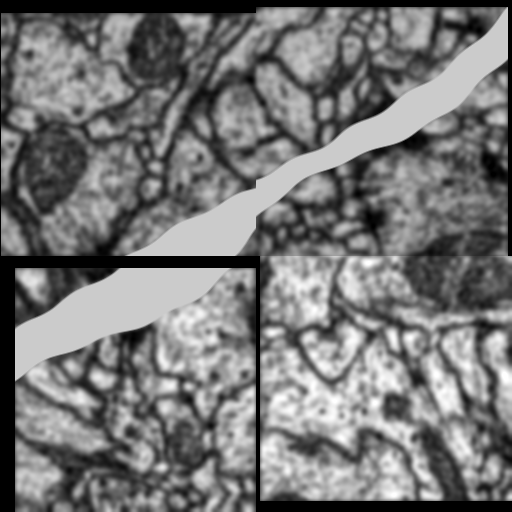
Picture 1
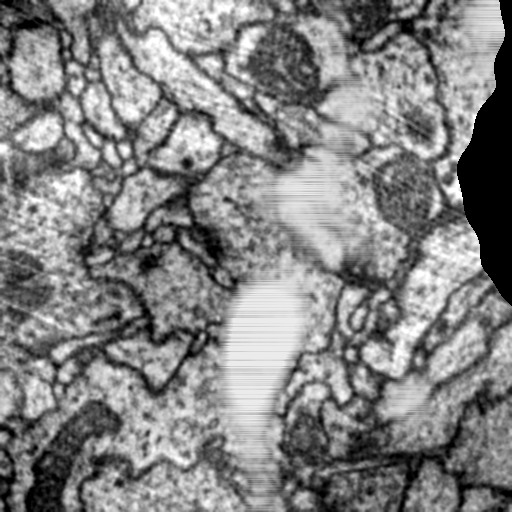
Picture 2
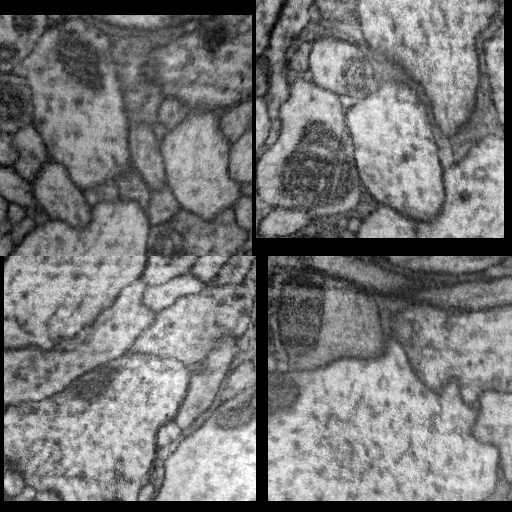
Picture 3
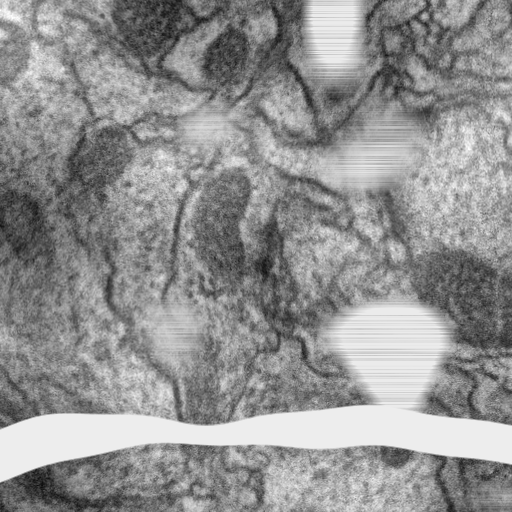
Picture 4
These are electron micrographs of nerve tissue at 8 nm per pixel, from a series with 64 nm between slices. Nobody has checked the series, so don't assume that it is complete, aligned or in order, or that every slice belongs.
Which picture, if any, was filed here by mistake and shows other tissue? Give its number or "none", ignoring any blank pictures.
3

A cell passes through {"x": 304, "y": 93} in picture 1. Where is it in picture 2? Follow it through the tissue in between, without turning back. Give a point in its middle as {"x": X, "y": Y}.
{"x": 152, "y": 131}

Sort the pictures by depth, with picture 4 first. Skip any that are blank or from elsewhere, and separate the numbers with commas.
4, 1, 2

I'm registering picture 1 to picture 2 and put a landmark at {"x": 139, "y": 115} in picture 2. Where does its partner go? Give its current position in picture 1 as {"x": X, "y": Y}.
{"x": 302, "y": 71}

